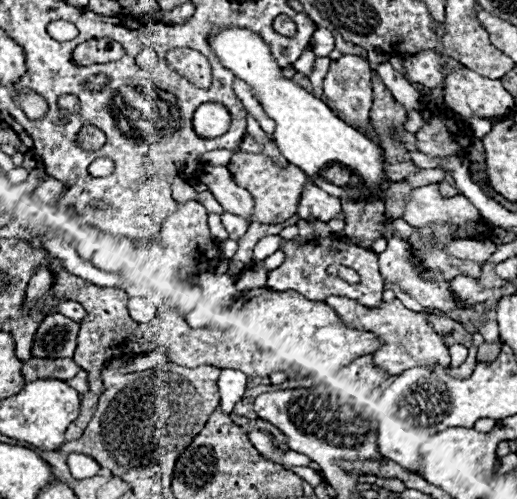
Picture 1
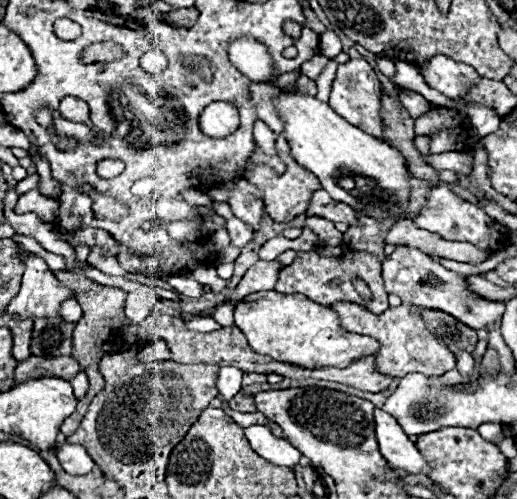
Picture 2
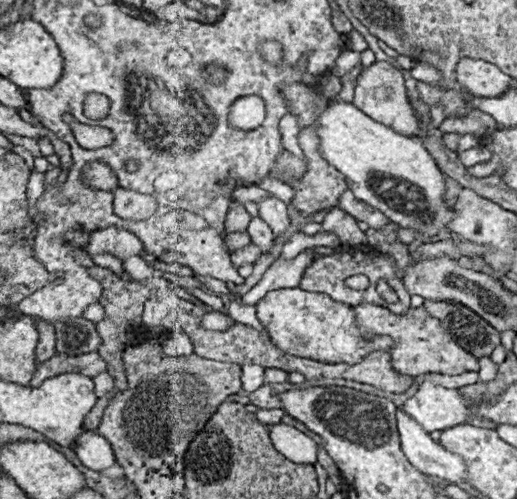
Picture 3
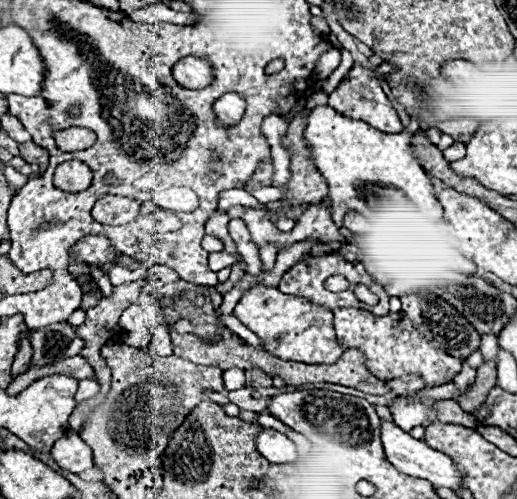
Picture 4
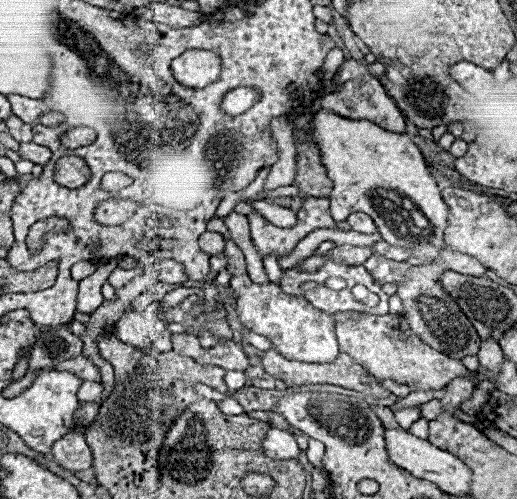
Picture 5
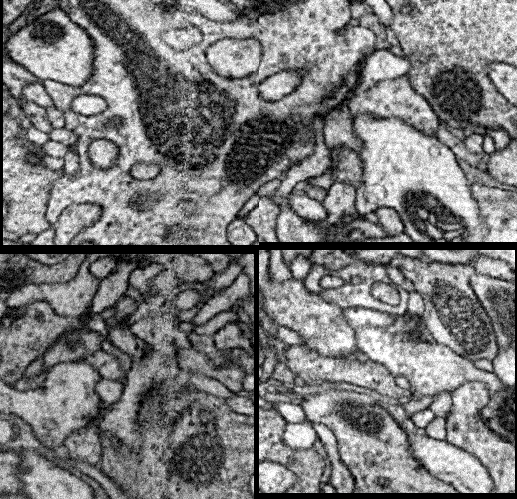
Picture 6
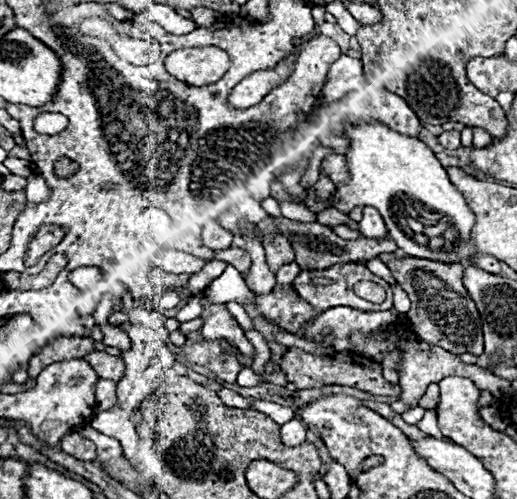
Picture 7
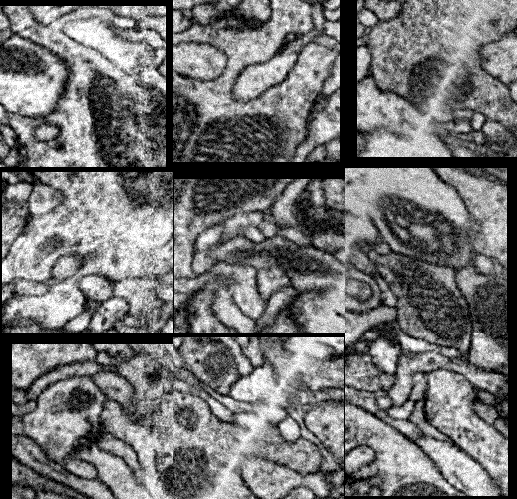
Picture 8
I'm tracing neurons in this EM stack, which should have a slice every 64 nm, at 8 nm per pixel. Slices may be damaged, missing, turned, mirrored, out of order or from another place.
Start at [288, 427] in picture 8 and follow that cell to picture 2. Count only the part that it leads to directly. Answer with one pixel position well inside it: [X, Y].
[278, 451]

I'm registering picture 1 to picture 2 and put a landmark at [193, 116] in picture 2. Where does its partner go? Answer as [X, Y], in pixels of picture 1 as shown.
[188, 113]

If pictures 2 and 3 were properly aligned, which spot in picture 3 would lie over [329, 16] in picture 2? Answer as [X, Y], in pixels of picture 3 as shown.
[353, 15]

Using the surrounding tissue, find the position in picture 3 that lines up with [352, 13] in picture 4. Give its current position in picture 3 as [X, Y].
[376, 12]

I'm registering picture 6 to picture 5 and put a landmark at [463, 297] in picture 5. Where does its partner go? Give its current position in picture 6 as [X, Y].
[483, 299]

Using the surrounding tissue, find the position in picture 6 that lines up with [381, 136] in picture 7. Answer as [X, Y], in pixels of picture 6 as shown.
[404, 137]

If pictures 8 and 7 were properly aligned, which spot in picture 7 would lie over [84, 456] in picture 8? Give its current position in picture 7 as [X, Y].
[82, 435]

